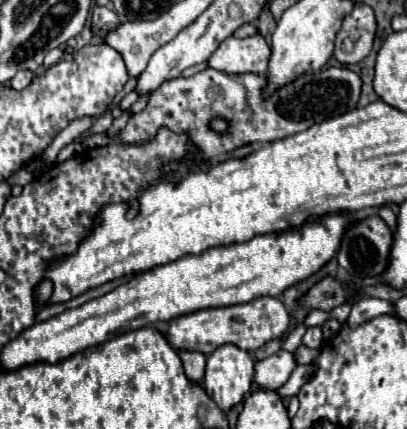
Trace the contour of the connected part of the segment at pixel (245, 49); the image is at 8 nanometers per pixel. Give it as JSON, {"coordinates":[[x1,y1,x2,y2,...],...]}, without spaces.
{"coordinates":[[256,34,248,38,230,36,208,58,208,66,226,74,266,74,270,46]]}

